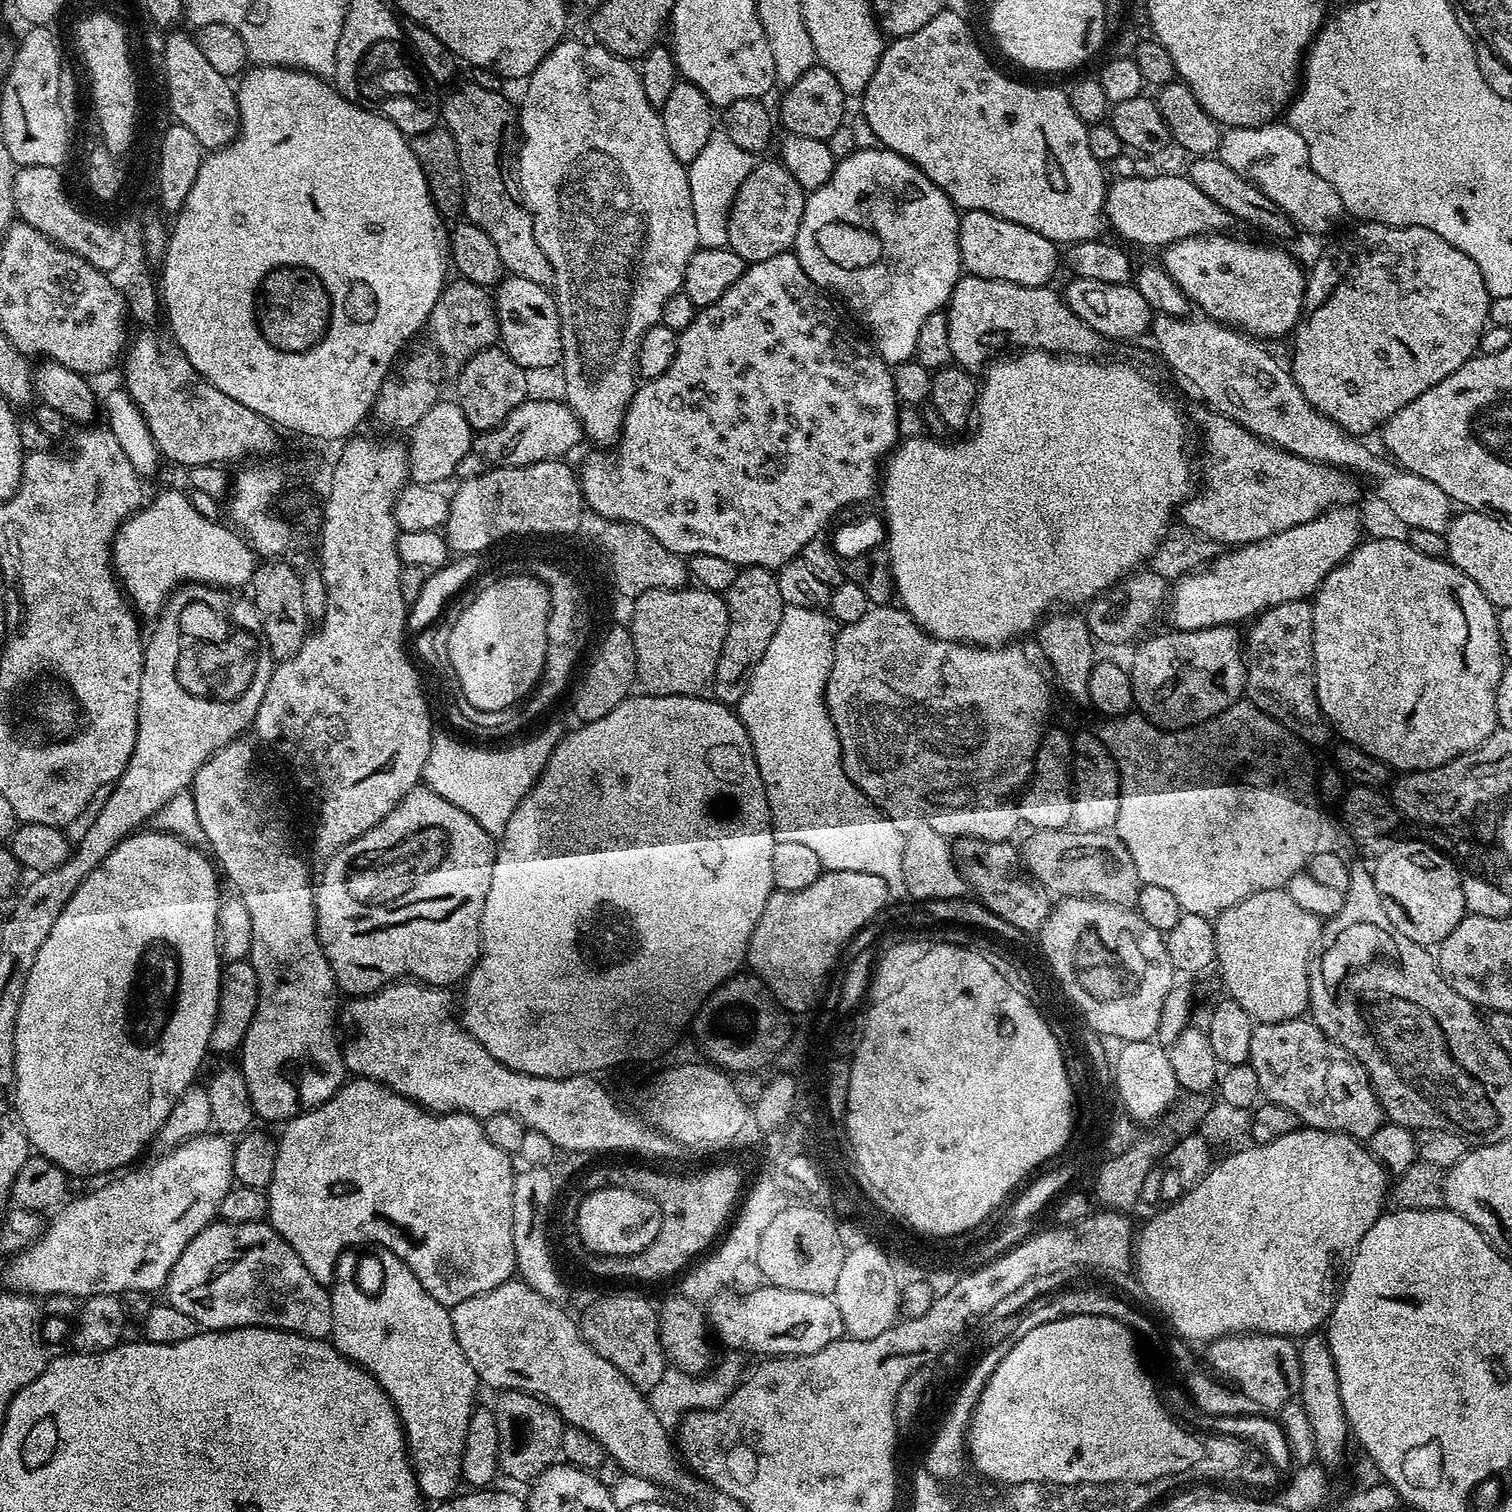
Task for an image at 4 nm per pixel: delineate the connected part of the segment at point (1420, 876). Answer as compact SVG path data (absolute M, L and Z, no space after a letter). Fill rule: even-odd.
M1400 840L1397 844L1392 844L1374 863L1372 873L1378 898L1382 898L1382 907L1386 909L1386 918L1410 938L1410 942L1423 944L1425 946L1439 946L1458 926L1458 922L1466 914L1464 906L1464 880L1461 869L1457 868L1443 852L1432 847L1431 843L1420 840Z

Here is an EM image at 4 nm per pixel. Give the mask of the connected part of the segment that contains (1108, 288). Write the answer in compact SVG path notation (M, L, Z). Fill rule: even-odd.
M1069 279L1062 295L1074 314L1081 318L1091 329L1094 329L1103 339L1130 340L1151 329L1154 315L1146 298L1131 283L1097 282L1093 279Z

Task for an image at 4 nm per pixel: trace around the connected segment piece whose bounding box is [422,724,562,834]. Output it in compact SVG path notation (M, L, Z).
M552 724L534 733L529 740L520 740L509 748L475 748L452 736L433 735L430 754L426 754L423 783L432 788L434 794L446 798L446 802L454 802L458 810L466 810L482 830L503 833L504 824L518 802L536 784L561 735L562 729Z

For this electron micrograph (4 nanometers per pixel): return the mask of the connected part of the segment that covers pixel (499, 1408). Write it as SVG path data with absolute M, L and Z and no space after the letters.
M504 1390L497 1396L500 1397L496 1400L494 1411L498 1426L500 1472L512 1480L531 1482L560 1456L560 1443L566 1425L547 1400L539 1400L529 1392Z

